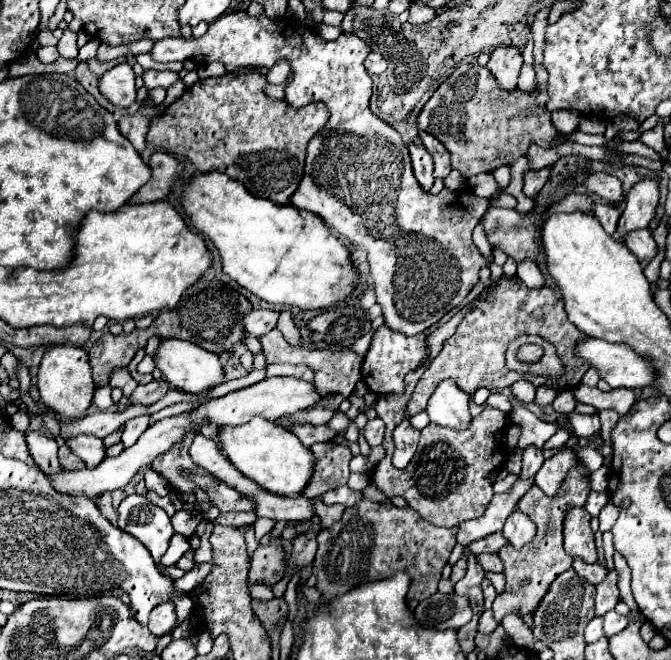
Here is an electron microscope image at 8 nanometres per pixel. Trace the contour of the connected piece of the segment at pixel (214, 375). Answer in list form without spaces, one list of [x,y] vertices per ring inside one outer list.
[[[178,339],[160,341],[156,355],[154,355],[154,365],[162,371],[164,379],[172,387],[182,389],[186,393],[202,393],[224,381],[224,371],[222,371],[222,363],[220,363],[218,355],[212,351],[200,349],[198,345],[192,345],[190,341],[178,341]]]

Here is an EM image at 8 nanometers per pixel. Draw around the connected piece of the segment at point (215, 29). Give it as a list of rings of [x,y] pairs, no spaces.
[[[234,11],[216,19],[208,25],[208,31],[200,39],[170,37],[156,41],[152,49],[152,57],[156,61],[194,59],[200,65],[220,61],[224,63],[226,71],[256,67],[256,63],[272,67],[280,59],[288,59],[292,63],[294,81],[286,89],[286,101],[292,107],[304,107],[320,99],[330,109],[330,121],[308,145],[304,177],[290,203],[298,209],[322,217],[324,223],[340,237],[340,241],[348,241],[368,251],[376,301],[382,307],[386,325],[404,335],[416,335],[438,323],[448,311],[456,309],[478,283],[478,273],[482,267],[486,267],[486,259],[472,243],[472,231],[480,217],[486,213],[488,199],[476,197],[470,189],[442,189],[438,195],[424,193],[420,189],[412,173],[410,153],[402,143],[402,137],[388,123],[374,117],[368,107],[372,95],[372,79],[364,67],[368,53],[368,43],[354,33],[342,33],[336,41],[324,41],[312,27],[294,19],[272,21],[266,15],[250,17],[246,11]]]

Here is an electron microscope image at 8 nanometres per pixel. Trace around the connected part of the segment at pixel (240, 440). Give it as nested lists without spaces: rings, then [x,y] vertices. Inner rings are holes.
[[[254,417],[252,421],[238,425],[238,427],[220,427],[218,429],[218,443],[226,457],[252,481],[276,495],[300,495],[304,485],[308,485],[312,477],[314,457],[310,449],[306,449],[300,439],[286,431],[284,427],[274,425],[262,417]]]

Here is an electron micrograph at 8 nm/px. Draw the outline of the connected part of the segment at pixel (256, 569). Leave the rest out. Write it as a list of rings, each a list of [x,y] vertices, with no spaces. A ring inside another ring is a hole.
[[[276,541],[268,545],[260,545],[252,555],[252,567],[248,573],[248,585],[264,583],[274,587],[286,571],[286,553],[284,547]]]

